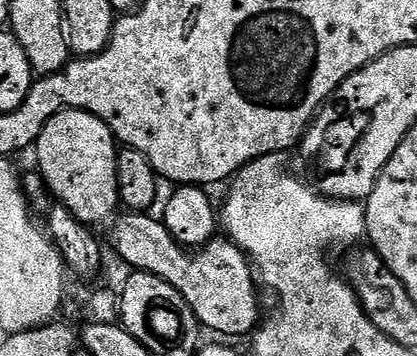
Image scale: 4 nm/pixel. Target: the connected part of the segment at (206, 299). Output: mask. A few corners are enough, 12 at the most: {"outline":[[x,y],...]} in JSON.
{"outline":[[149,213],[112,225],[114,251],[171,283],[202,330],[258,328],[259,281],[218,235],[192,253]]}

